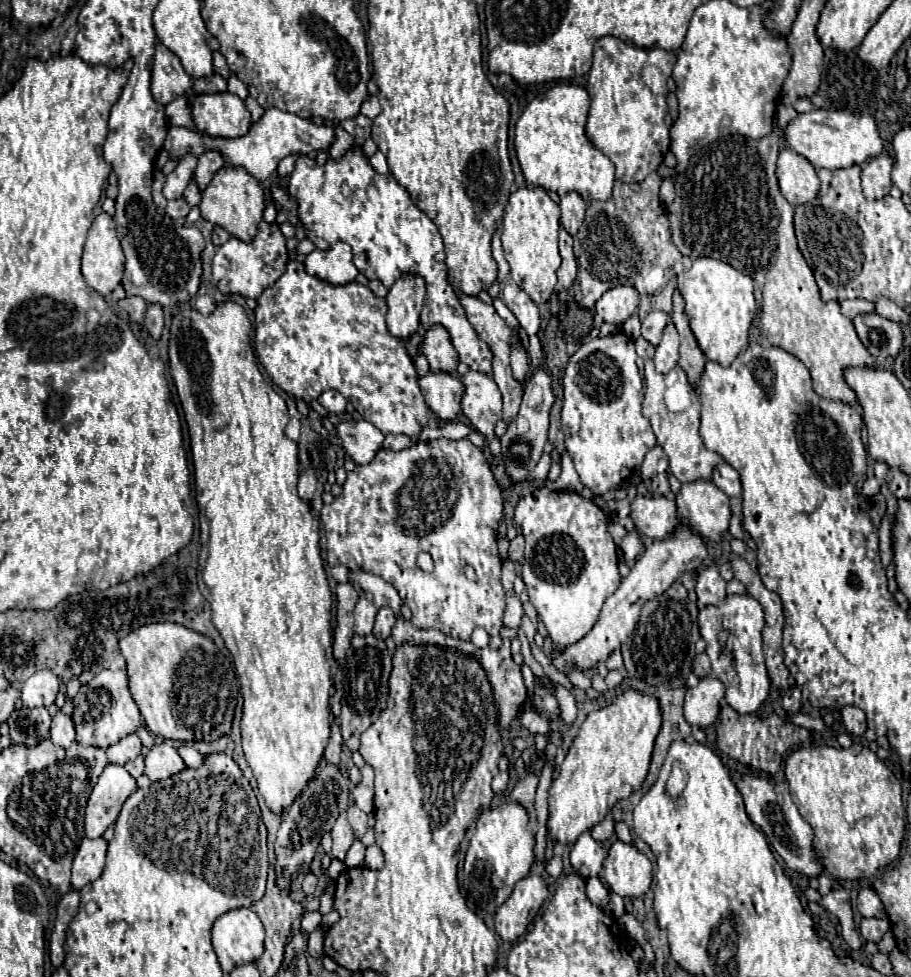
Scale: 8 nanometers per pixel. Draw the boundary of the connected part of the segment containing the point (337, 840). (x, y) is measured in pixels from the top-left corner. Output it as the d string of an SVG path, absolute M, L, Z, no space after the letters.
M345 812L339 814L339 818L337 818L337 822L335 822L333 830L331 830L331 838L333 838L333 856L339 858L339 860L345 860L345 854L347 854L349 846L355 840Z

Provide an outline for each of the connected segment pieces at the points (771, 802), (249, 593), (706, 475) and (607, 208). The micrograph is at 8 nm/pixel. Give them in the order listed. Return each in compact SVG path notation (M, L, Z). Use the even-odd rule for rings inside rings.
M743 774L737 780L737 788L745 800L745 810L749 820L759 826L759 830L765 834L767 842L775 848L775 852L785 860L785 864L791 870L797 870L805 876L819 876L821 872L821 864L817 862L815 854L813 854L813 830L811 826L801 818L797 806L791 800L789 794L789 786L777 784L773 780L765 780L761 776L751 776L751 774Z
M223 302L217 304L217 310L209 316L199 314L197 310L181 312L171 322L171 340L169 340L169 362L171 362L171 376L175 380L181 406L185 412L185 420L191 434L191 454L193 454L193 466L195 466L195 498L199 506L199 530L201 530L201 552L199 552L199 572L197 582L199 590L205 596L205 600L211 604L213 612L213 624L219 630L221 638L225 640L225 646L229 648L239 682L243 692L243 718L241 718L241 734L243 734L243 748L247 762L257 778L259 792L263 794L267 806L275 812L287 810L291 802L303 792L303 786L315 776L317 766L323 758L325 746L329 742L329 688L331 688L331 676L329 676L329 664L325 660L325 652L333 640L331 634L331 590L327 584L327 576L323 570L323 560L319 552L319 522L311 514L309 504L299 500L297 496L297 444L291 442L285 436L285 426L289 422L285 400L265 382L263 374L257 368L255 354L249 342L251 324L243 312L243 308L235 302Z
M645 360L645 402L643 414L649 418L657 444L669 456L669 470L679 482L695 482L695 480L711 480L713 468L721 462L717 452L705 448L699 436L699 412L701 402L697 392L687 382L687 374L681 366L675 366L667 374L659 374L653 366L653 360Z
M657 172L639 184L617 180L613 196L607 202L589 204L585 224L575 238L583 308L591 310L607 290L621 284L637 288L639 294L653 294L691 266L691 260L685 258L671 240L666 209L659 200L661 180Z

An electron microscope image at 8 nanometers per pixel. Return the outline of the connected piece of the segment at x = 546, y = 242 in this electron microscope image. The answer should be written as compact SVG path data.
M525 186L511 194L505 216L503 216L503 230L501 242L505 258L511 266L513 280L527 292L527 296L535 302L547 302L555 288L555 272L561 264L561 256L557 250L557 236L559 236L559 206L549 198L543 188Z

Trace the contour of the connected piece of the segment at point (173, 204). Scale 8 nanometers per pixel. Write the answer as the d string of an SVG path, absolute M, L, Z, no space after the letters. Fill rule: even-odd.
M177 198L177 200L169 200L169 204L167 204L167 208L165 208L165 212L173 218L173 220L177 220L177 218L185 218L187 214L189 214L189 206L187 206L187 202L183 200L183 198Z

